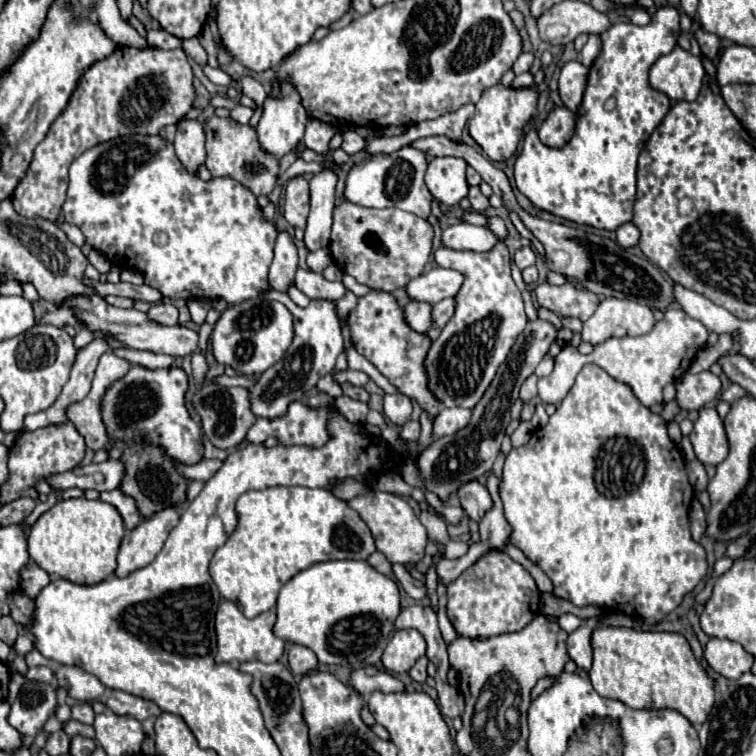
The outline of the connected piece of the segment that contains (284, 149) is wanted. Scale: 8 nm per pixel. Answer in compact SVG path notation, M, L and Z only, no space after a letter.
M284 83L282 95L284 99L266 99L262 119L256 127L260 147L278 159L296 149L308 121L296 89Z

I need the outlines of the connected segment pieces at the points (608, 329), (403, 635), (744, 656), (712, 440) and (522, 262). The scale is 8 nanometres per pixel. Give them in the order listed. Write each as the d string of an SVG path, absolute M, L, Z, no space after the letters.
M604 299L596 313L584 321L580 331L582 341L600 345L610 337L636 337L646 335L654 327L654 315L650 307L632 303L628 299Z
M400 629L386 645L382 663L392 673L406 673L422 655L426 655L424 637L416 629Z
M710 639L704 647L704 657L718 675L728 679L738 679L754 663L754 655L744 651L740 643L728 639Z
M712 407L700 409L700 417L698 421L694 421L690 441L694 445L696 457L704 465L718 465L728 457L726 431L724 431L722 419Z
M522 247L522 249L518 249L516 255L514 255L514 263L516 263L518 269L530 267L530 265L534 265L534 261L536 261L536 255L534 255L534 251L532 251L530 247Z

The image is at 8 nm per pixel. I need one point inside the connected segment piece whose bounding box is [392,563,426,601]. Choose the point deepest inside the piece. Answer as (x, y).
(414, 588)

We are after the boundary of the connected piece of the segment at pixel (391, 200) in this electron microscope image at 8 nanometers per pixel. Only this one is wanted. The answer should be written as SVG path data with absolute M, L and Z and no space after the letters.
M412 145L402 147L394 155L366 157L366 159L354 163L352 169L348 171L344 197L346 197L346 201L356 203L360 207L380 207L380 209L398 207L402 211L410 211L410 213L426 219L430 215L430 201L432 201L432 195L424 183L426 167L428 167L426 155Z

